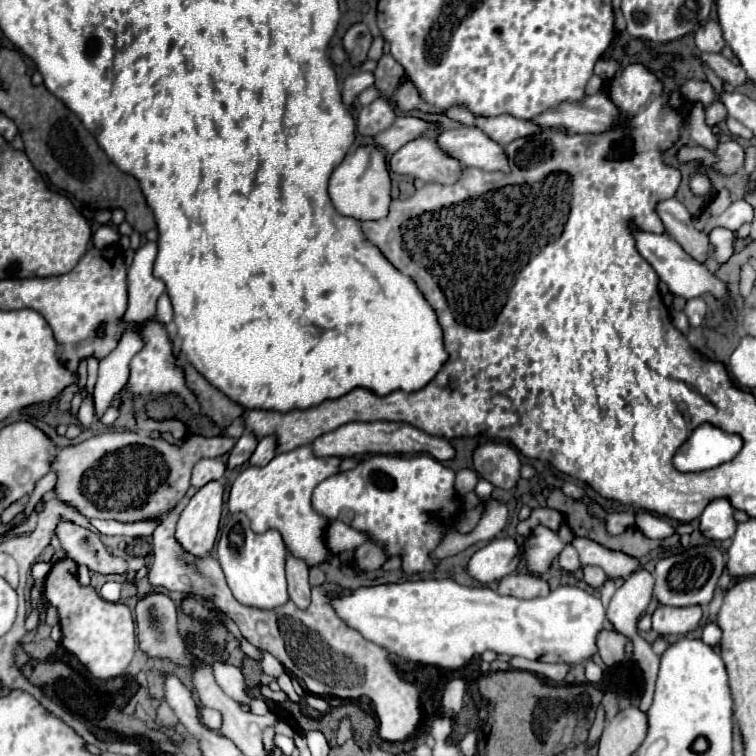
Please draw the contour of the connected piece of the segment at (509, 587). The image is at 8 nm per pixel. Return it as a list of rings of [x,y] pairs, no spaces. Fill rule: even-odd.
[[[512,573],[498,583],[498,593],[512,595],[518,599],[536,599],[536,597],[546,597],[550,589],[548,589],[548,583],[538,575]]]

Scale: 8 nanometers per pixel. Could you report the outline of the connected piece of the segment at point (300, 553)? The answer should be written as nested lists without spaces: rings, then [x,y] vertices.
[[[308,445],[280,453],[266,467],[246,467],[236,477],[232,483],[232,499],[228,497],[228,509],[232,513],[246,513],[254,533],[264,533],[268,529],[280,531],[288,551],[308,567],[322,565],[332,559],[330,549],[326,547],[326,527],[330,521],[312,509],[310,497],[318,483],[338,473],[338,467],[338,457],[316,457]]]

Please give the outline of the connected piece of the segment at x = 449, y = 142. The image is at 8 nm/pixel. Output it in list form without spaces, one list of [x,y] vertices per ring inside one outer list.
[[[462,127],[442,131],[438,135],[440,147],[456,157],[464,167],[480,167],[484,171],[510,171],[506,149],[490,139],[478,127]]]

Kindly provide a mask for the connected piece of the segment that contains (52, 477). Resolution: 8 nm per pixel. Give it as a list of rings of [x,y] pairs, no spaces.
[[[51,471],[36,483],[36,487],[34,488],[34,491],[31,493],[28,505],[24,510],[24,514],[27,518],[35,509],[35,506],[38,503],[38,501],[40,501],[47,492],[52,491],[54,489],[56,481],[57,476],[54,472]]]

